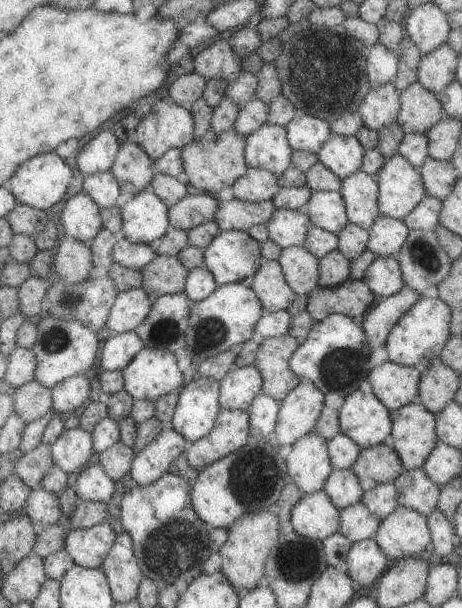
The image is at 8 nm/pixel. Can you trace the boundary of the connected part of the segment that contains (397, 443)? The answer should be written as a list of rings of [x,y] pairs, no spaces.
[[[408,403],[389,413],[390,434],[381,442],[392,449],[403,470],[420,468],[437,445],[434,415],[419,404]]]

